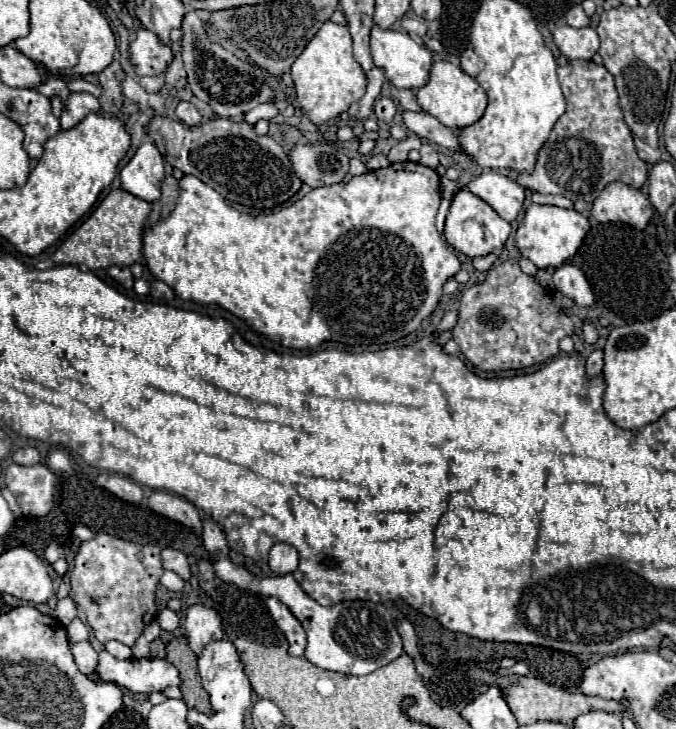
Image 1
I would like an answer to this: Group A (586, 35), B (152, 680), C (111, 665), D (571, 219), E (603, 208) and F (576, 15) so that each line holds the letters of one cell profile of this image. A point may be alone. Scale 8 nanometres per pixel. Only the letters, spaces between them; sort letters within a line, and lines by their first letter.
A
B C
D
E
F

